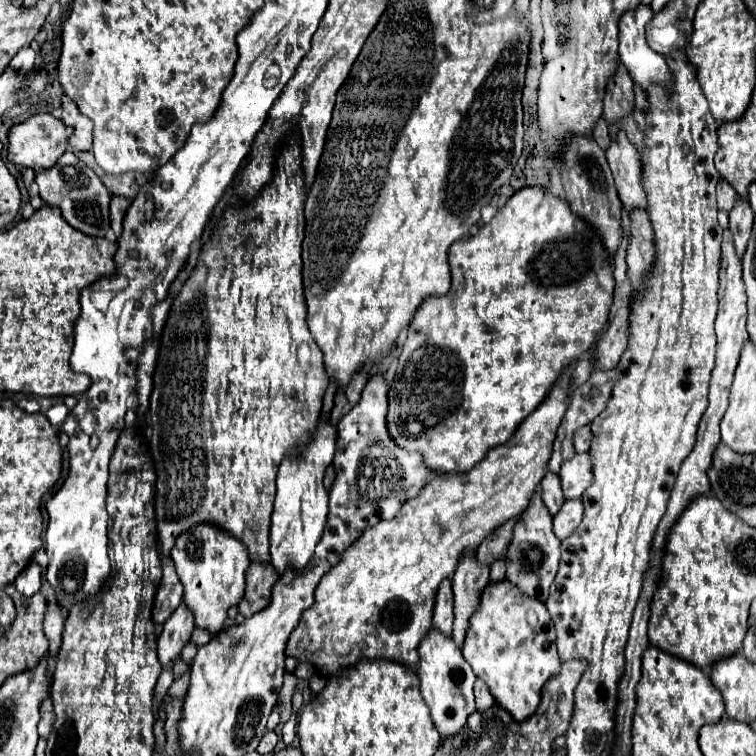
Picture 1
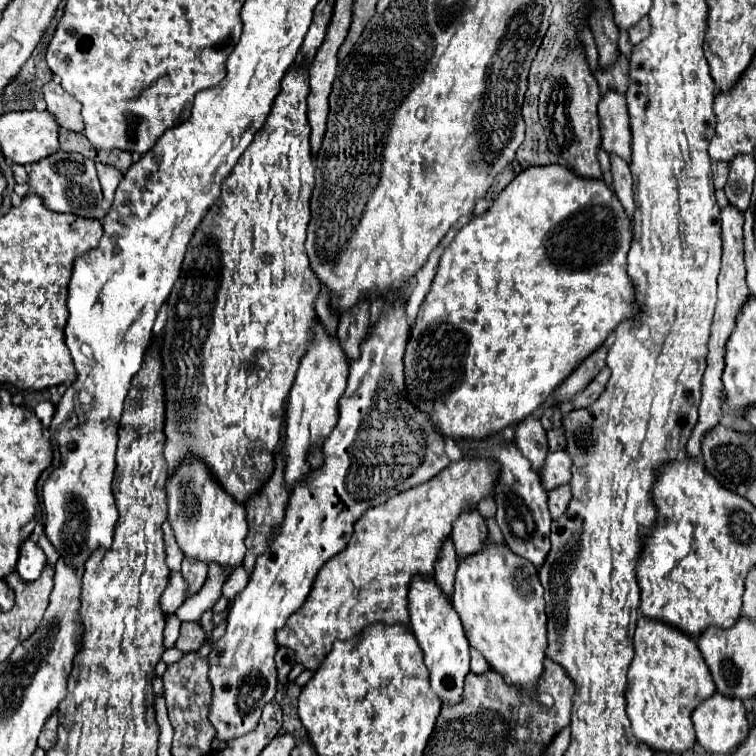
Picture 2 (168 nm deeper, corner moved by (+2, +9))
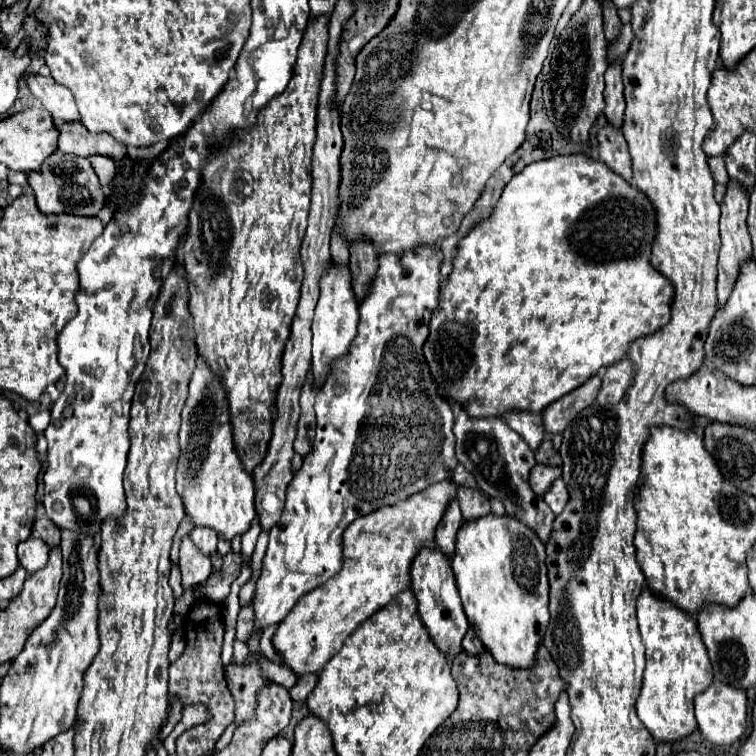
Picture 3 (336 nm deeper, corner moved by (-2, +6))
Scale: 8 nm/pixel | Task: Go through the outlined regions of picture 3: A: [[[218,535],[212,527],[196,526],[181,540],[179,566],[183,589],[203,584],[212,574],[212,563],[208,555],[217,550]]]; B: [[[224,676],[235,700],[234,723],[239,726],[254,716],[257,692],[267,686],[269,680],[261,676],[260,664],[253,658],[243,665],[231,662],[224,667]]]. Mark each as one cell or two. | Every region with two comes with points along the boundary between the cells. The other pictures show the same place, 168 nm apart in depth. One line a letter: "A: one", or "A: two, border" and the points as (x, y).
A: two, border (188, 535), (194, 544), (207, 555)
B: one

